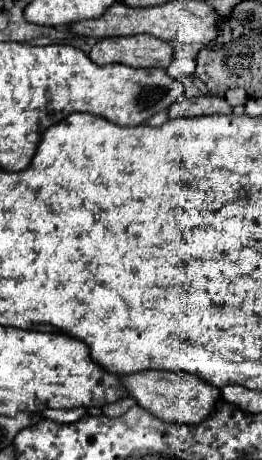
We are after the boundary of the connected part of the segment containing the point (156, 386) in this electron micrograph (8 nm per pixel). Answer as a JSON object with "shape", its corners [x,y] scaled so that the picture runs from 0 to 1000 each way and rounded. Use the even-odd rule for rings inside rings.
{"shape":[[[527,809],[504,817],[473,817],[466,835],[481,839],[489,857],[519,865],[519,874],[542,887],[565,887],[595,909],[634,913],[634,917],[702,917],[702,922],[763,922],[779,917],[832,870],[847,870],[840,843],[779,830],[748,813],[718,809]]]}

